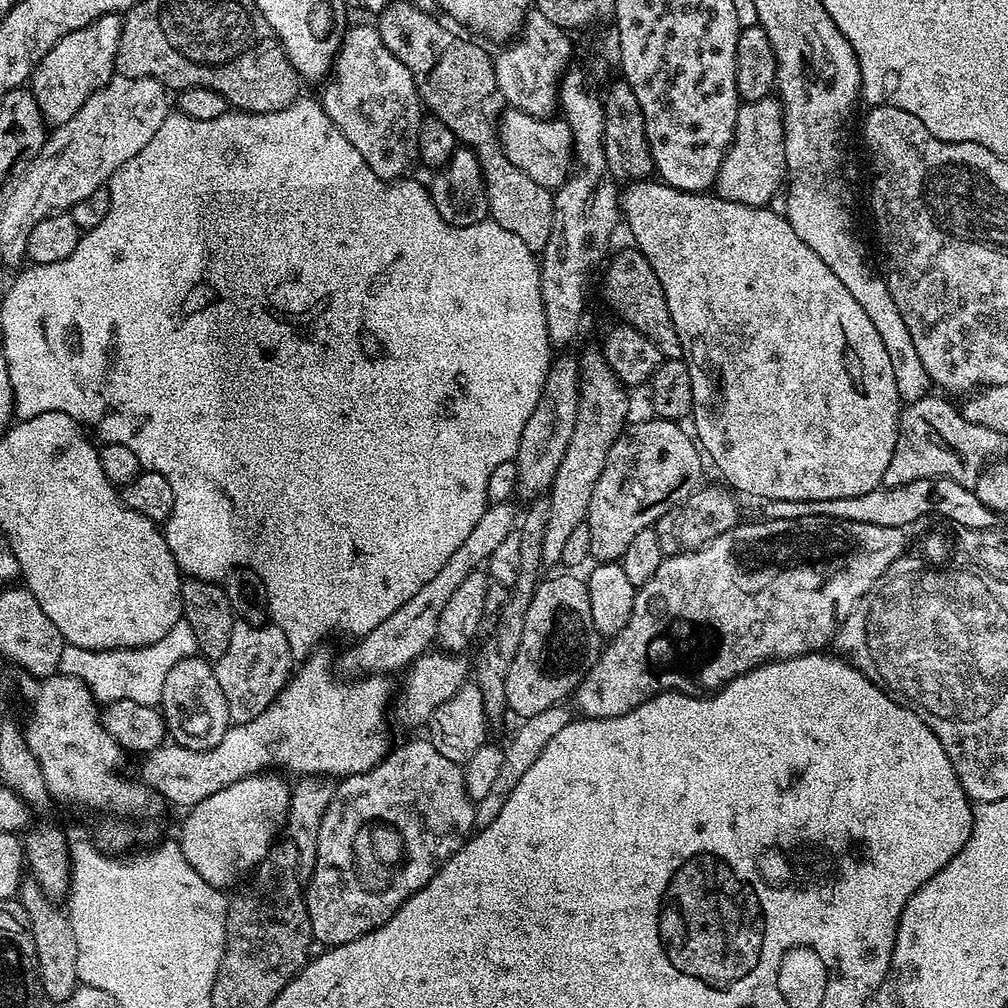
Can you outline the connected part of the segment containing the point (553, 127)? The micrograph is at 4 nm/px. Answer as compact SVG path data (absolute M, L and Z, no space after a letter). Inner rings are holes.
M505 107L498 121L501 150L527 177L540 187L555 190L568 179L574 164L572 131L563 118L531 116L517 108Z

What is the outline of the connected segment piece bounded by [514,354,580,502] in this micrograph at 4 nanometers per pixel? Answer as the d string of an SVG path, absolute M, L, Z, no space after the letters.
M560 354L557 360L555 357L551 361L544 379L544 389L538 398L538 406L534 406L534 414L530 414L530 419L526 421L526 430L522 430L522 438L518 442L518 450L514 461L518 470L516 496L519 499L524 499L524 502L537 499L551 488L554 482L554 474L562 462L562 454L566 454L566 450L570 446L570 438L574 434L574 422L576 421L578 398L580 397L580 365L575 355L573 357L564 355L568 354Z

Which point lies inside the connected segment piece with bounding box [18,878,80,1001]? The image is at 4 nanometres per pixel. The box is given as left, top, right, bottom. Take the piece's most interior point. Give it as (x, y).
(56, 952)

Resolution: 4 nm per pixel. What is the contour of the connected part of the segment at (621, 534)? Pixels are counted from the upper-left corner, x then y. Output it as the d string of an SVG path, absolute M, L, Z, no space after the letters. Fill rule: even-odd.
M651 419L625 427L614 446L610 446L602 474L594 482L586 521L590 526L593 561L619 561L638 530L653 527L659 516L667 514L671 504L679 505L701 483L705 461L697 441L689 433L688 437L675 420Z

